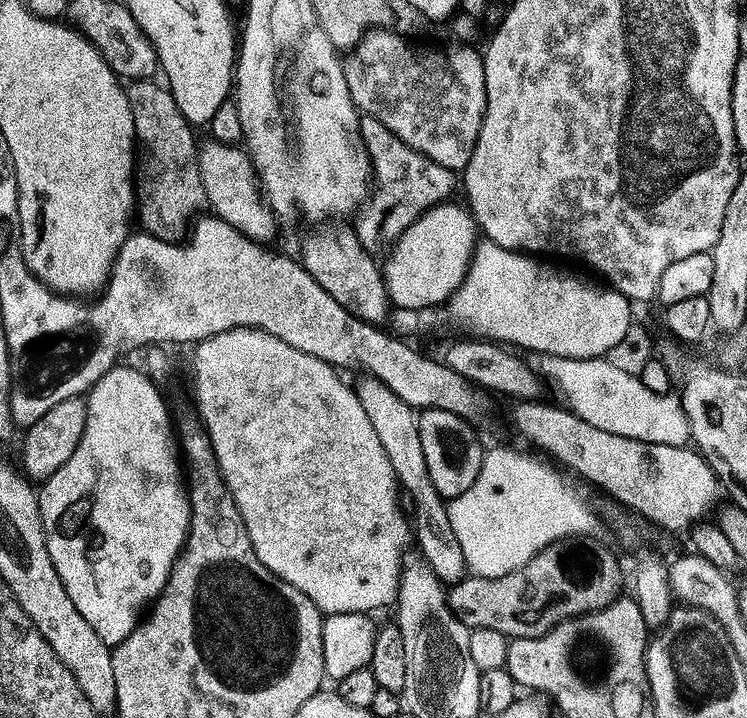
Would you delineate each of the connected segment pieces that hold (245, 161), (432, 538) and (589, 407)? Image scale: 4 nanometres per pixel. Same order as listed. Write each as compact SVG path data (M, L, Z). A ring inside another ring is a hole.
M211 138L205 140L205 144L203 141L199 145L196 161L198 170L202 174L202 186L207 207L215 215L230 222L230 226L234 226L244 236L263 244L267 243L278 227L278 221L272 215L272 209L268 207L261 193L256 172L252 169L252 159L249 158L243 147L223 144Z
M369 376L362 379L364 380L360 381L358 386L355 385L354 391L362 402L362 408L370 418L370 424L378 434L378 440L386 450L387 457L390 458L399 487L403 491L406 490L413 502L412 534L421 551L421 559L427 562L434 570L435 576L446 586L456 584L468 574L465 554L454 535L454 530L451 529L447 503L430 482L422 442L417 432L415 411L379 380Z
M549 356L541 361L539 375L545 381L548 379L564 395L563 403L590 426L651 444L685 446L689 443L688 419L675 395L663 396L646 390L639 376L631 376L618 370L618 366L610 366L607 358L579 360Z

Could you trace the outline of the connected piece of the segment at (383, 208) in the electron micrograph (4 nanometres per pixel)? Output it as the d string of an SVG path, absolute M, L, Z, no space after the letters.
M361 115L360 133L362 134L362 142L366 142L366 150L370 154L372 185L366 203L355 213L354 221L356 220L356 224L354 223L354 231L358 242L362 242L362 246L366 251L373 254L387 254L392 251L392 245L396 243L398 237L423 212L430 210L435 204L445 203L451 197L448 195L451 194L452 187L455 184L457 187L458 180L457 177L456 180L452 177L455 176L453 169L442 166L438 162L426 158L418 150L406 146L406 142L402 142L402 138L398 138L386 126L382 126L382 122L378 122L378 118Z

